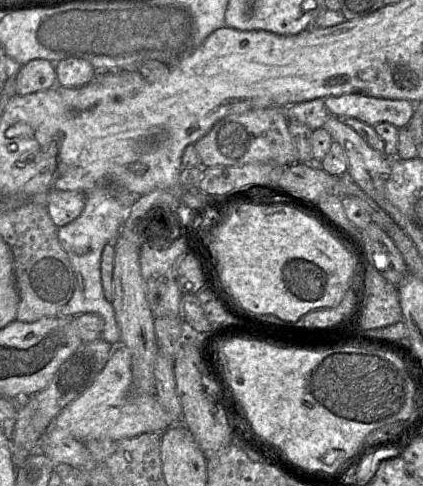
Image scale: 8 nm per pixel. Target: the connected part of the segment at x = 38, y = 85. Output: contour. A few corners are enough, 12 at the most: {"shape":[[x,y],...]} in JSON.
{"shape":[[35,59],[16,74],[17,96],[53,88],[55,64]]}

